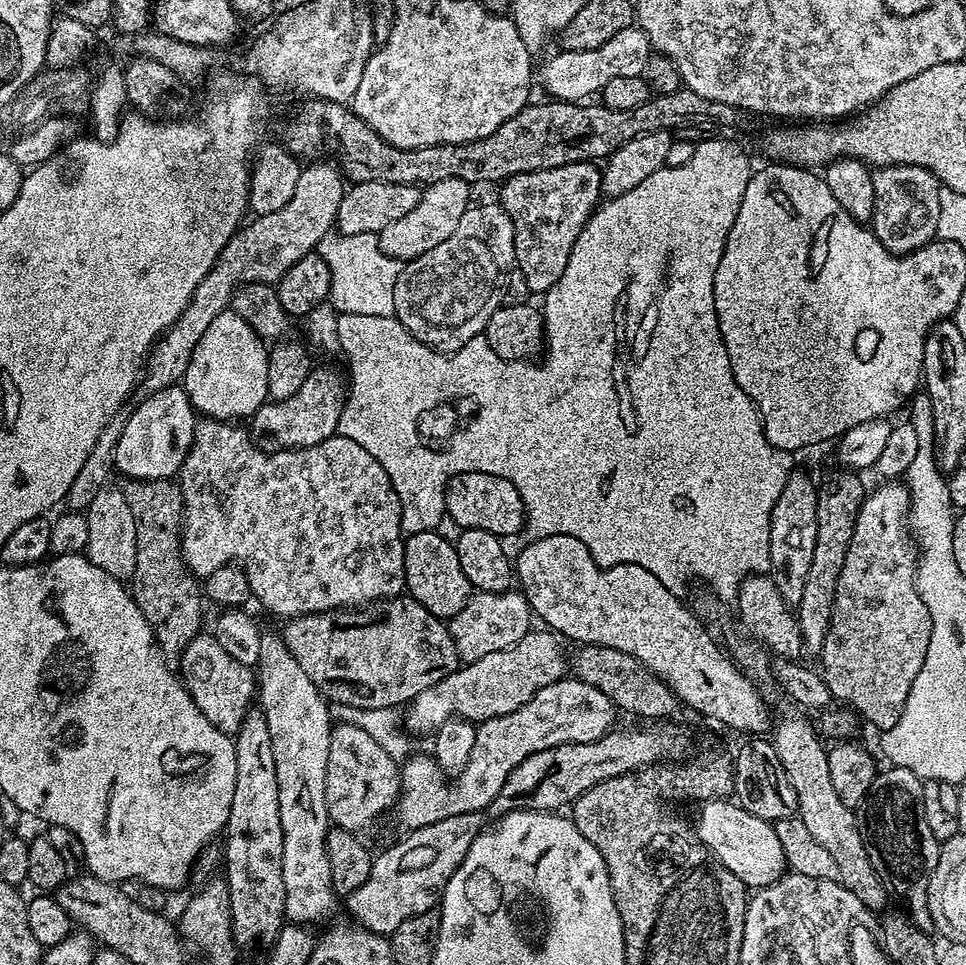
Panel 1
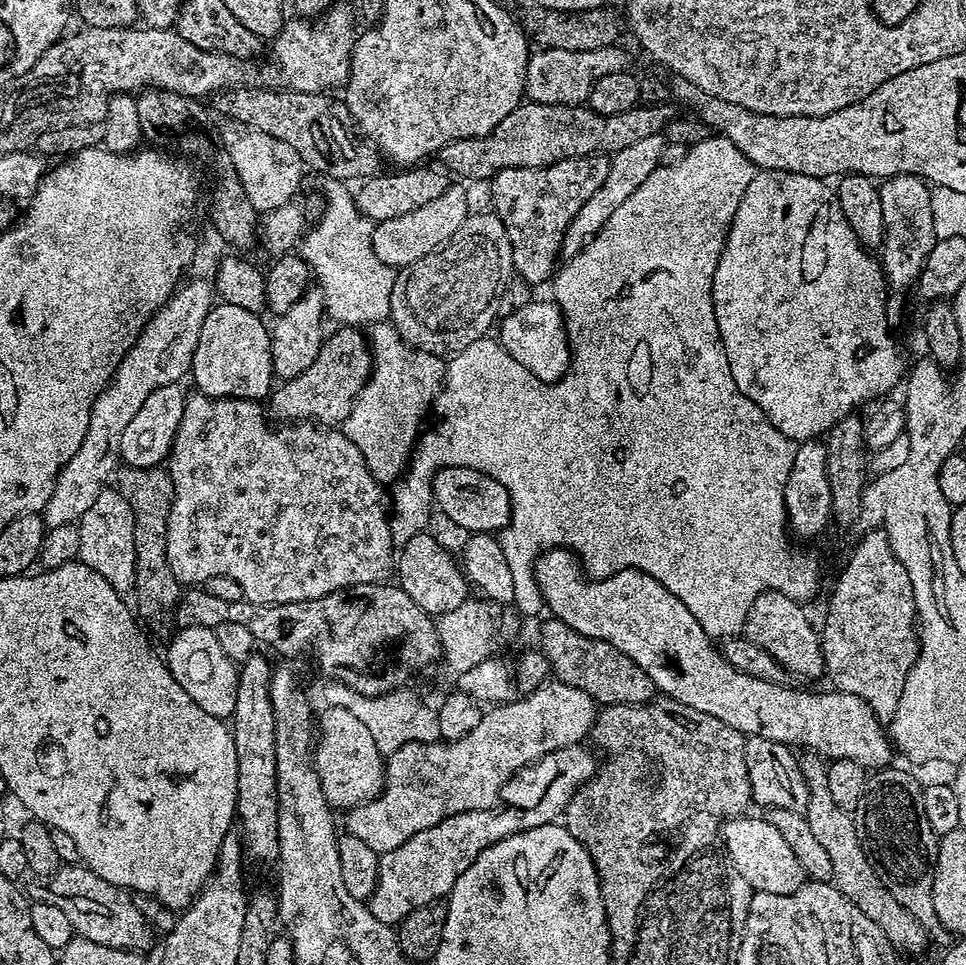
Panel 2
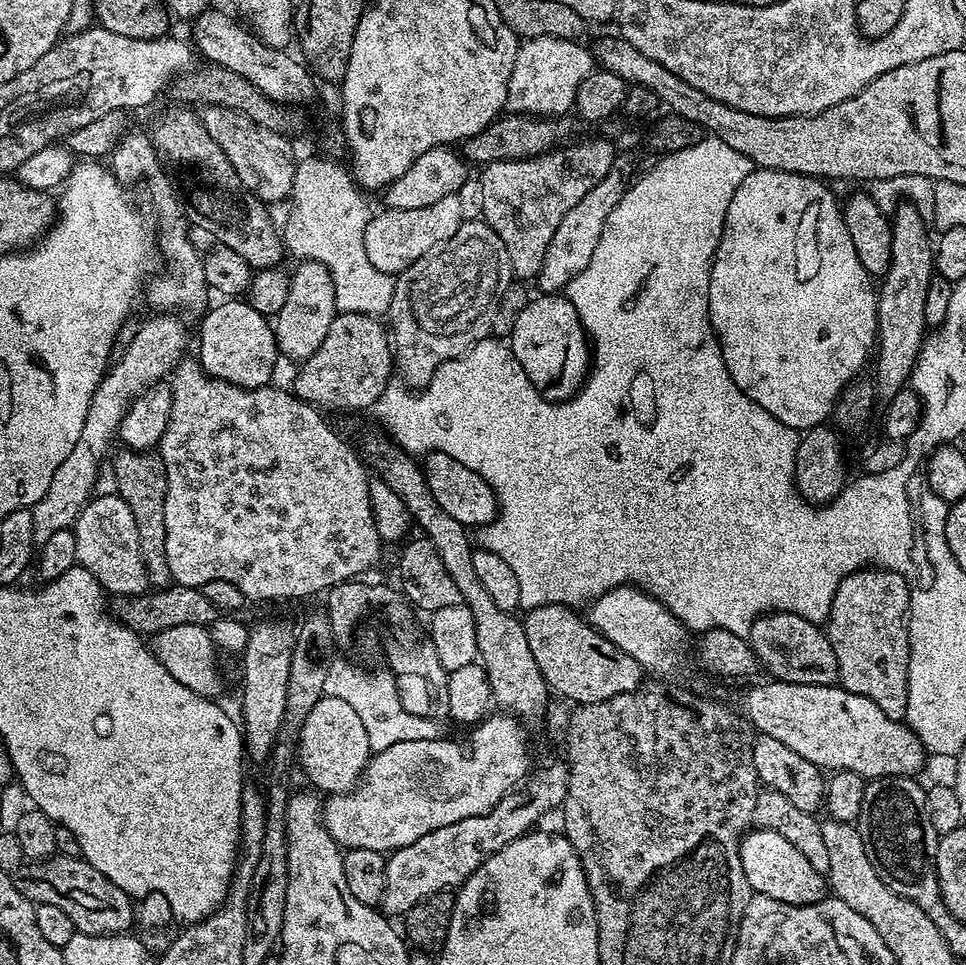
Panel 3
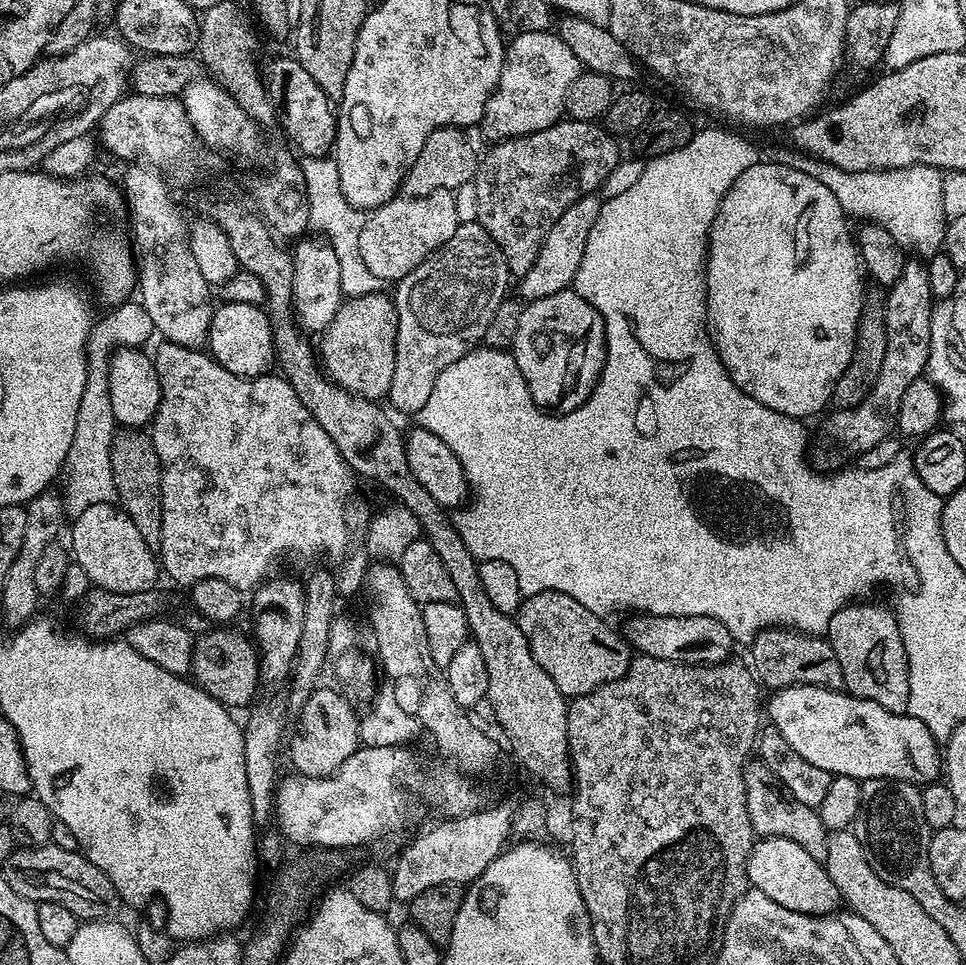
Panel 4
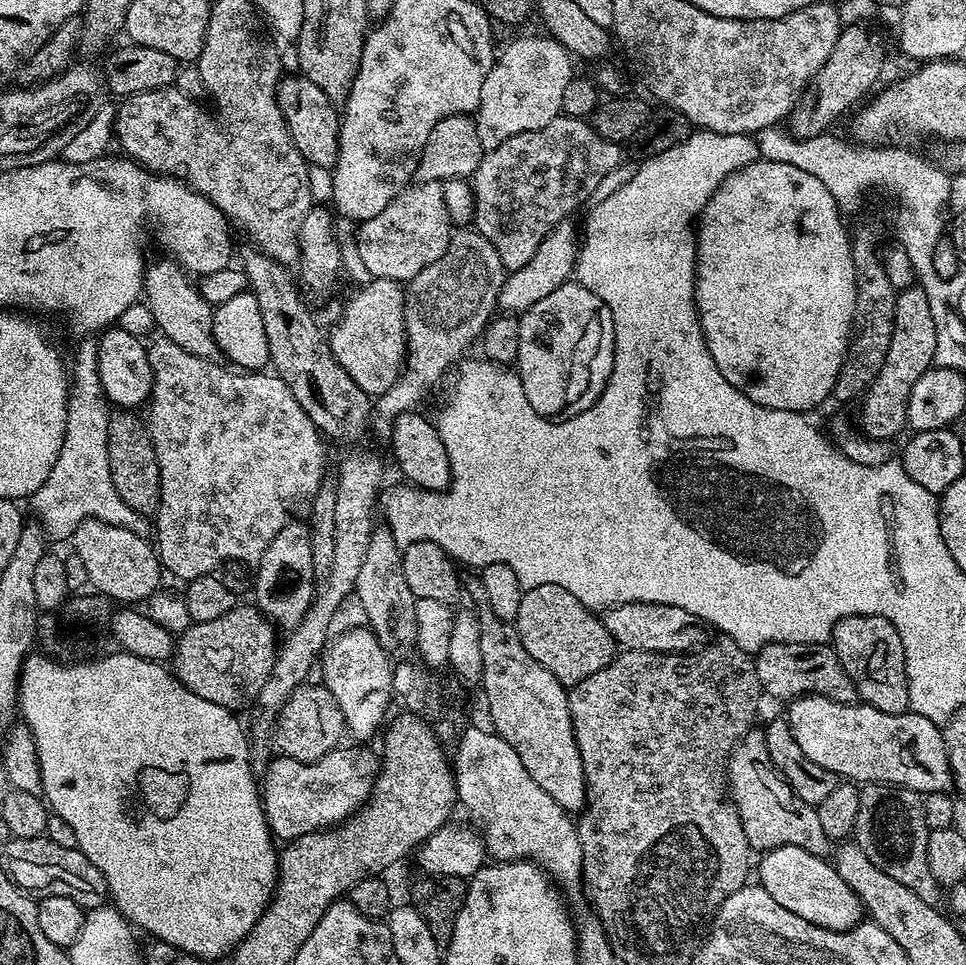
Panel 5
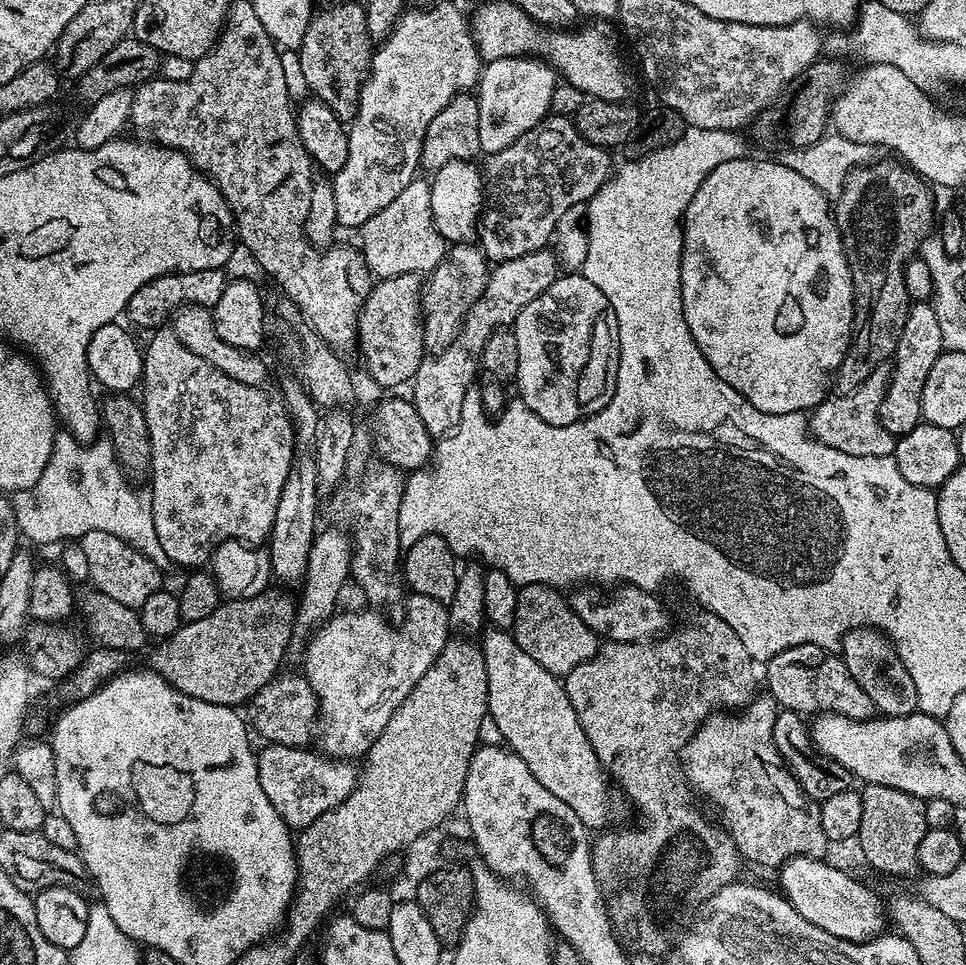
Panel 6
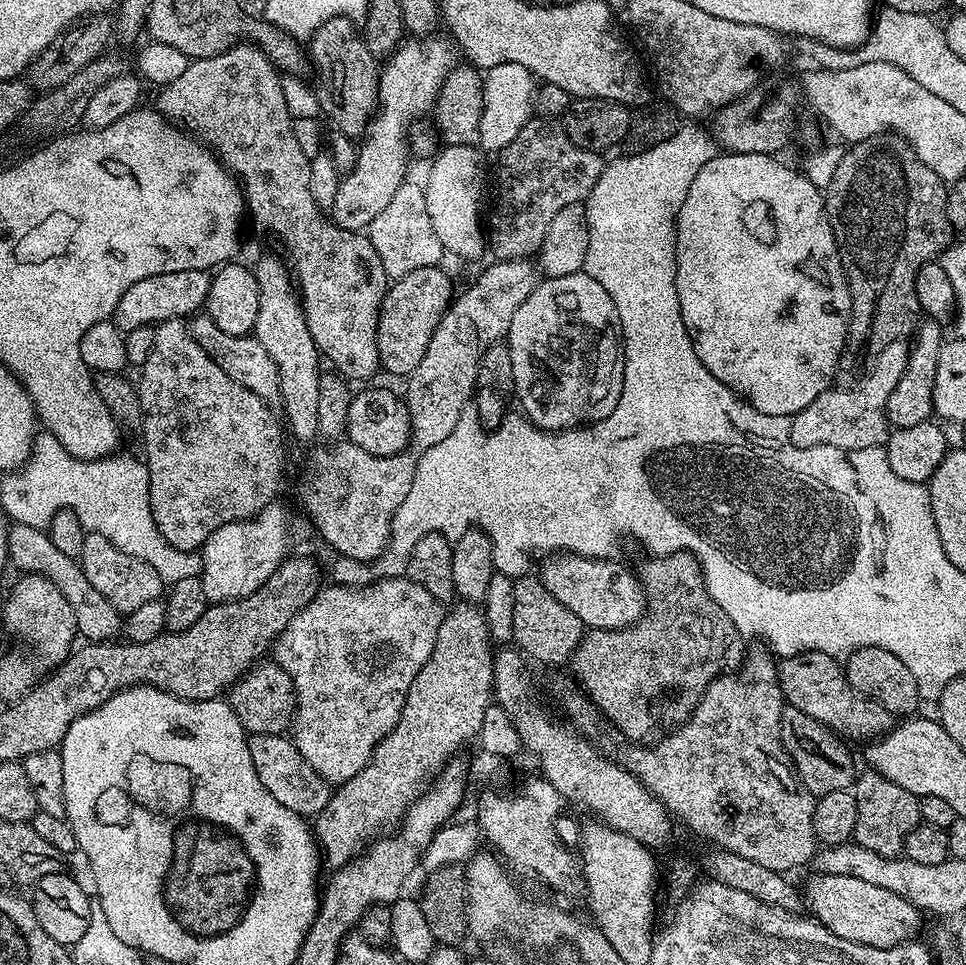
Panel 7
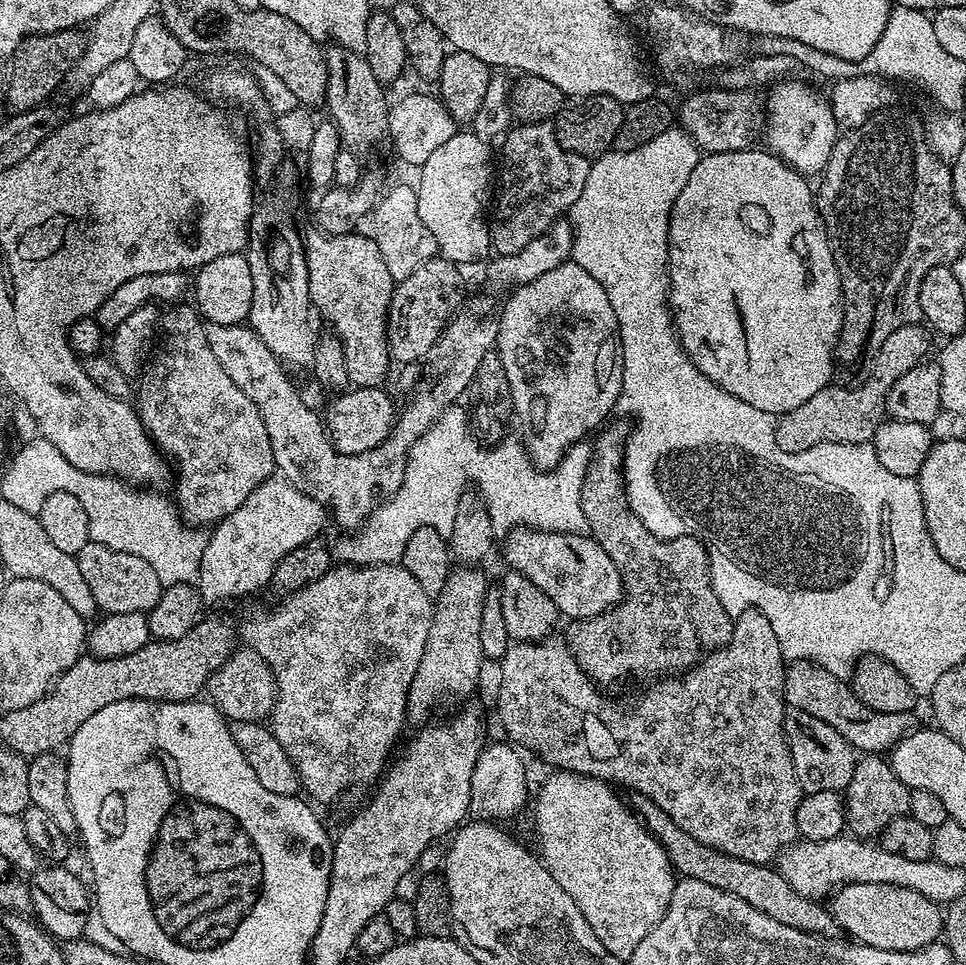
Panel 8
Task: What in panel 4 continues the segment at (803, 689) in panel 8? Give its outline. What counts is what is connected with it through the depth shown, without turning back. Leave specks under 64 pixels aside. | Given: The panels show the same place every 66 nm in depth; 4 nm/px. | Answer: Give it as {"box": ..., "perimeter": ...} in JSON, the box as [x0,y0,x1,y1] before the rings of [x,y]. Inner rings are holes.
{"box":[750,628,844,690],"perimeter":[[[763,628],[752,640],[750,651],[750,667],[765,689],[789,688],[799,684],[837,690],[844,688],[842,666],[838,666],[838,658],[827,639],[820,636],[807,636],[805,632],[793,632],[790,628]]]}

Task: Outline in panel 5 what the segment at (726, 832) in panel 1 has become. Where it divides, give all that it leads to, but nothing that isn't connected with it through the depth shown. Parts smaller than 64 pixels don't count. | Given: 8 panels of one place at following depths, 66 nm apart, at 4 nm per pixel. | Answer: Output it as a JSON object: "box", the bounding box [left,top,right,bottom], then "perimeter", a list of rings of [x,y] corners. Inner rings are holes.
{"box":[759,846,866,932],"perimeter":[[[798,846],[769,848],[761,856],[764,857],[760,860],[759,887],[764,888],[778,906],[790,910],[790,914],[798,914],[798,918],[806,918],[806,922],[814,926],[835,932],[846,932],[865,919],[866,909],[854,890],[838,878],[835,863]]]}

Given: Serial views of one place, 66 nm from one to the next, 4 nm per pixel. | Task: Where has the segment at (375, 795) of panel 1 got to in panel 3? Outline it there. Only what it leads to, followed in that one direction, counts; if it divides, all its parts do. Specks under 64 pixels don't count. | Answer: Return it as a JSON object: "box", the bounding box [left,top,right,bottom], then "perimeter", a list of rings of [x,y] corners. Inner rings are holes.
{"box":[298,695,372,794],"perimeter":[[[324,695],[304,719],[298,737],[298,764],[304,767],[304,776],[313,784],[309,784],[313,789],[335,794],[355,788],[372,755],[366,729],[357,711],[342,698]]]}

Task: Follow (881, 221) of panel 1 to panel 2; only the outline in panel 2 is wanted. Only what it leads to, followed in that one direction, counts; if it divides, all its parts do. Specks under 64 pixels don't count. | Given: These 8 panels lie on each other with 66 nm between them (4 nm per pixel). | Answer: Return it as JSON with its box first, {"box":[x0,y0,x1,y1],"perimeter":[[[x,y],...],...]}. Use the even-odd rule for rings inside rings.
{"box":[878,176,938,326],"perimeter":[[[889,176],[880,184],[880,201],[884,242],[879,249],[878,259],[884,270],[884,282],[888,291],[888,322],[896,326],[904,316],[904,296],[900,292],[908,292],[911,288],[913,291],[917,287],[930,258],[930,250],[934,250],[938,239],[934,234],[932,188],[928,181],[918,176]]]}

